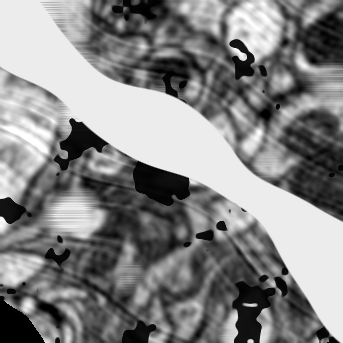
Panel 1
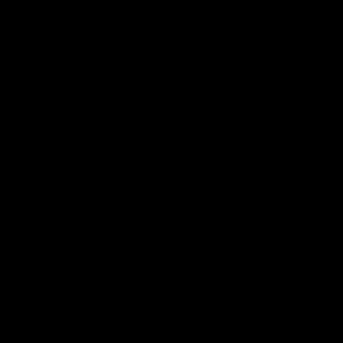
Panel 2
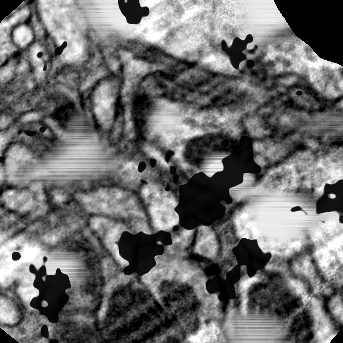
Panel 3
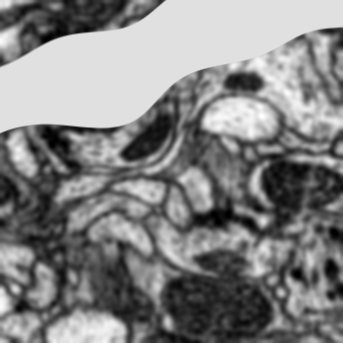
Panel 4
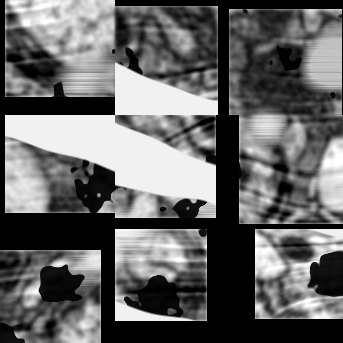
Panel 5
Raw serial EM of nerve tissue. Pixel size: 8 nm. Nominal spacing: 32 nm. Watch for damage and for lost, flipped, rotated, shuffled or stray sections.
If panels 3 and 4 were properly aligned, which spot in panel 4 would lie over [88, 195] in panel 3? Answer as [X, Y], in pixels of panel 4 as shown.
[68, 226]

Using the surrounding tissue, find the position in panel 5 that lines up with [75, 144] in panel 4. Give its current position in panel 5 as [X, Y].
[80, 314]

